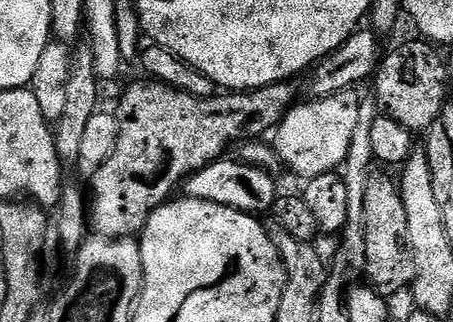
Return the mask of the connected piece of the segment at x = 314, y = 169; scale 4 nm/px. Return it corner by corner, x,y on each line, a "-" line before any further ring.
354,89
341,91
335,95
314,97
309,100
311,103
299,102
291,107
272,135
272,146
279,160
302,175
303,180
337,172
346,162
348,145
352,145
352,133
358,120
358,93

